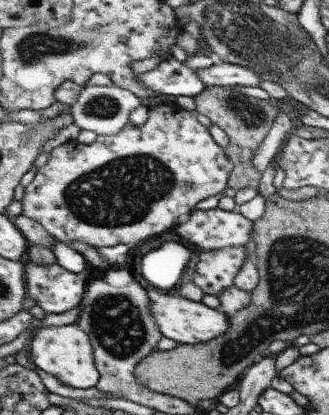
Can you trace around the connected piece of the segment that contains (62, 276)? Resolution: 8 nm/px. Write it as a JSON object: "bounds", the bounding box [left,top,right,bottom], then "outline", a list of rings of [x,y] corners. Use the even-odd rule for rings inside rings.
{"bounds":[22,258,89,314],"outline":[[[24,258],[22,262],[27,297],[34,299],[46,313],[62,314],[81,305],[89,281],[60,264],[41,265]]]}

